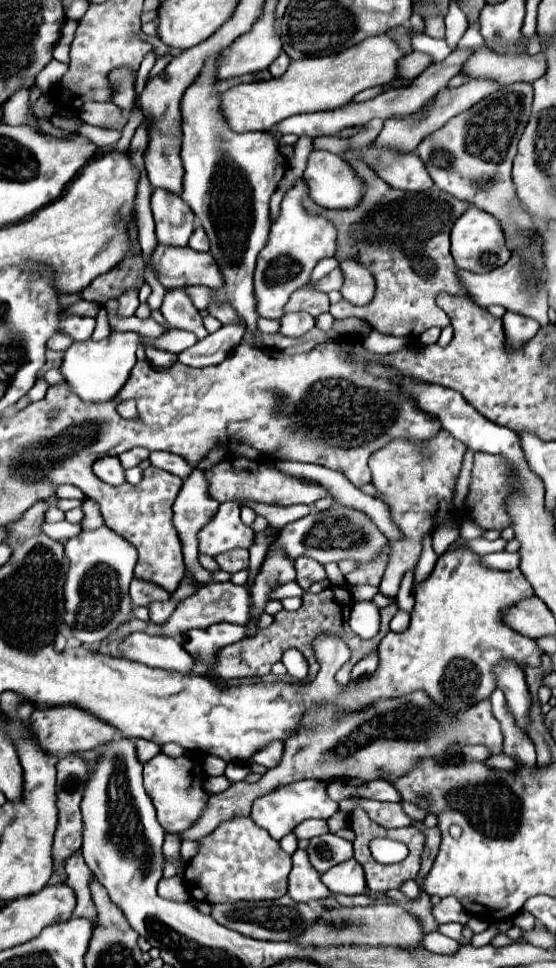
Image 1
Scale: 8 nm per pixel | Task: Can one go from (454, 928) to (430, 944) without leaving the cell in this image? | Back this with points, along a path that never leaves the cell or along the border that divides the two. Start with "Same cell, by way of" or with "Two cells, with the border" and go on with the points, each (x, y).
Two cells, with the border (438, 930), (443, 935), (446, 935), (451, 939), (455, 939), (455, 941), (458, 941), (460, 944), (462, 944)

